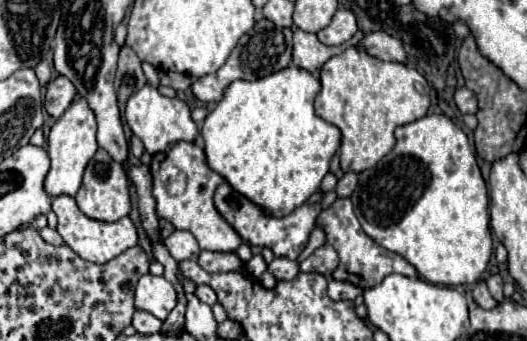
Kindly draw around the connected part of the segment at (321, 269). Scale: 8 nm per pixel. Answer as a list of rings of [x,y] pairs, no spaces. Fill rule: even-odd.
[[[323,244],[321,248],[317,248],[309,258],[299,264],[300,272],[310,273],[319,272],[319,274],[331,274],[339,264],[337,252],[333,246]]]

